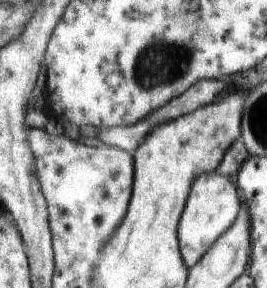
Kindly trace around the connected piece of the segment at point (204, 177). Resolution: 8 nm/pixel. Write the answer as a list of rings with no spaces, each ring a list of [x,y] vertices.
[[[207,171],[197,178],[197,185],[193,185],[193,197],[189,198],[189,209],[185,210],[185,217],[181,220],[181,247],[180,252],[185,253],[185,261],[189,261],[189,269],[203,259],[208,249],[212,247],[225,231],[235,225],[241,206],[237,189],[231,179],[222,176],[216,171]]]

